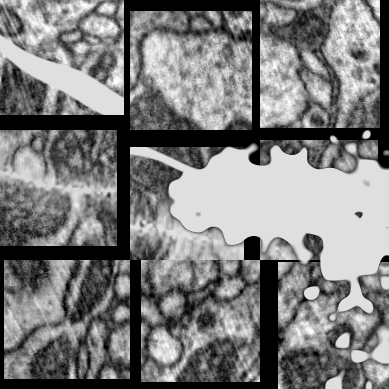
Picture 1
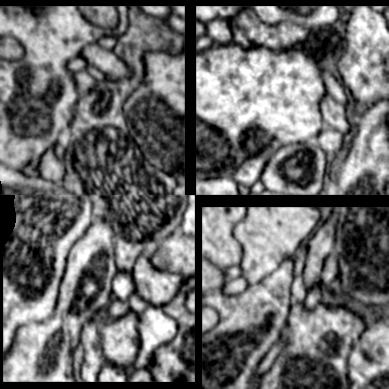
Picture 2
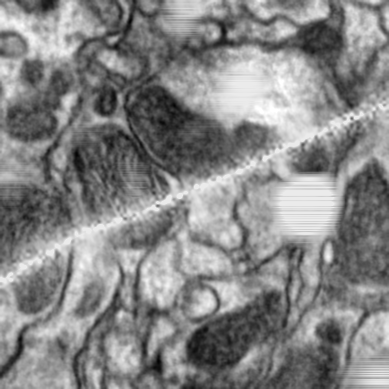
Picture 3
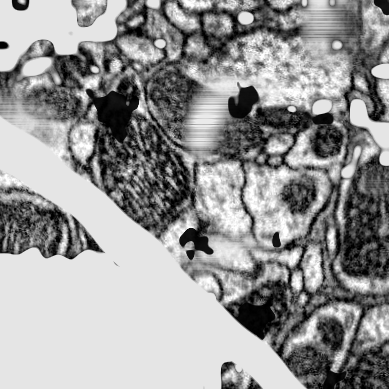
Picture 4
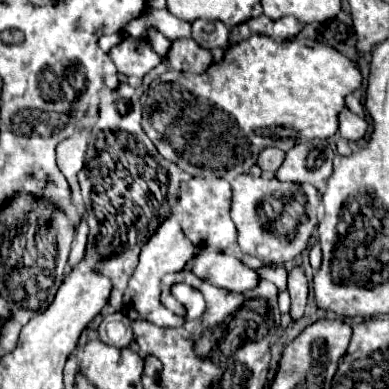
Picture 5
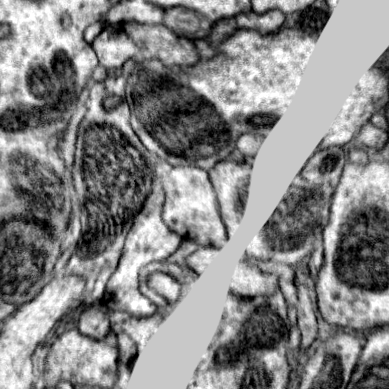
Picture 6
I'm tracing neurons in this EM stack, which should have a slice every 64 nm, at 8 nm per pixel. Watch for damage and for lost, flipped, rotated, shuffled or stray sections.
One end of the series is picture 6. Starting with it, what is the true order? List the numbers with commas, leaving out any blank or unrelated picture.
6, 5, 4, 3, 2, 1

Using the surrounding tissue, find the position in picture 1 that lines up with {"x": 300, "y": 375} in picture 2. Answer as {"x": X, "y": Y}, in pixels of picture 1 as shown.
{"x": 314, "y": 374}

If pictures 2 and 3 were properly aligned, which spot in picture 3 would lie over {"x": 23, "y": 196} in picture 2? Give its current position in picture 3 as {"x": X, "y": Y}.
{"x": 13, "y": 208}

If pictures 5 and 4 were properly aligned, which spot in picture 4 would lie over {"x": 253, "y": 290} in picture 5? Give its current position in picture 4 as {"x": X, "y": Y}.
{"x": 264, "y": 276}

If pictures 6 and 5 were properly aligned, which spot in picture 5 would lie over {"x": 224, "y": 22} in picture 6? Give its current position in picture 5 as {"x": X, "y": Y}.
{"x": 237, "y": 29}

